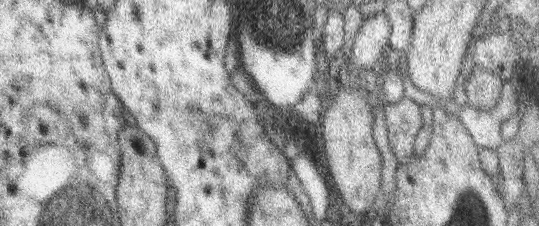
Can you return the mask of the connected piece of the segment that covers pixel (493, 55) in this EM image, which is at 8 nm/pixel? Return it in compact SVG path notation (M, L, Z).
M489 33L485 37L478 38L468 45L468 55L474 66L488 69L493 75L502 79L507 85L510 84L517 63L517 53L513 45L513 37Z

